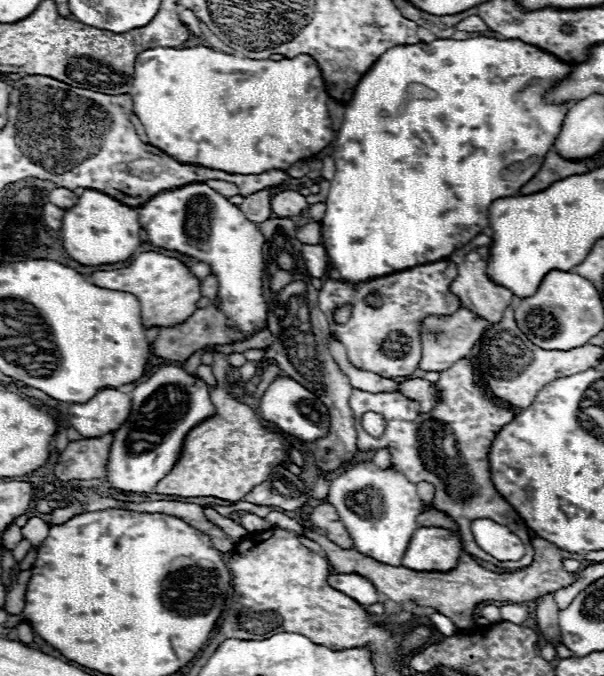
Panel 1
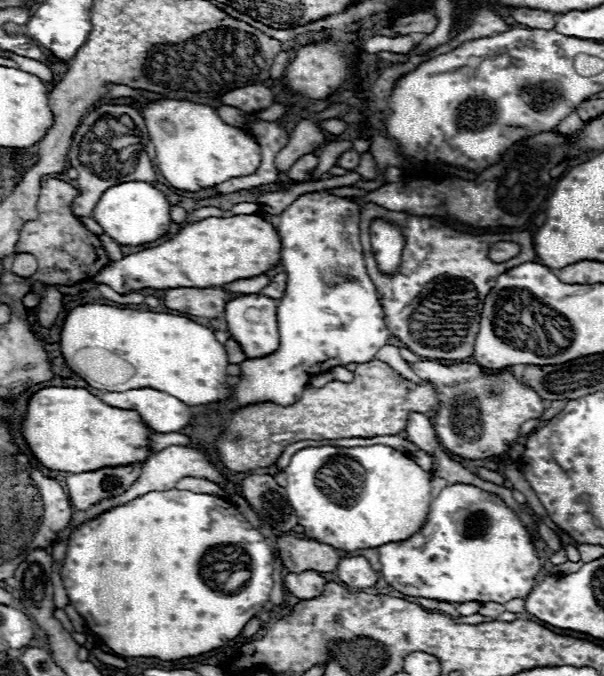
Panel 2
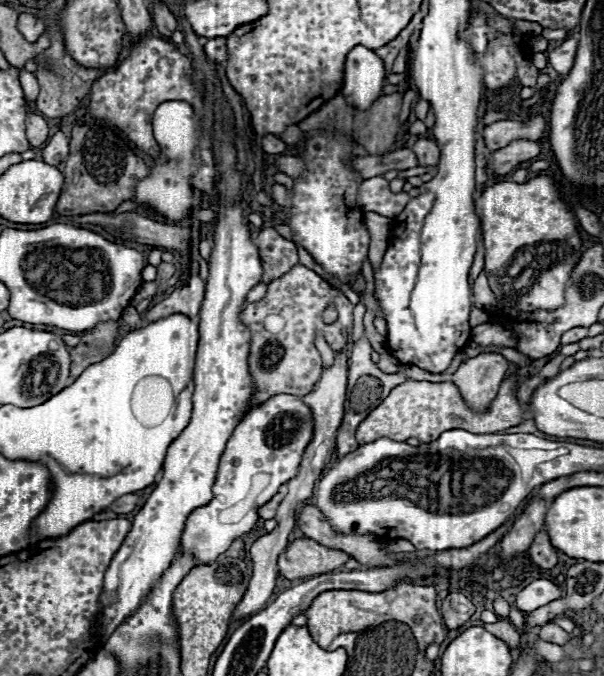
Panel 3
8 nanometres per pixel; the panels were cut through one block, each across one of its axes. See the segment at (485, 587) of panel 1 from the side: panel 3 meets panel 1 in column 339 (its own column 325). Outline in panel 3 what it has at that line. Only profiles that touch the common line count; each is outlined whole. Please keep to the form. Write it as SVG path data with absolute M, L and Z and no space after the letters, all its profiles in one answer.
M298 538L290 542L288 548L278 556L278 568L280 574L284 574L288 580L294 580L336 570L344 566L348 558L350 556L342 550L326 548L310 538Z

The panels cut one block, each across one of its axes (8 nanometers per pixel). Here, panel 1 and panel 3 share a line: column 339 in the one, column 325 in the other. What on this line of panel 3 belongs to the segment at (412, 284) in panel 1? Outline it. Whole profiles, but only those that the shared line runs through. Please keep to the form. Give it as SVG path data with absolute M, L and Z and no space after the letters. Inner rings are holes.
M302 264L268 284L266 296L240 312L240 322L250 330L248 372L254 378L250 406L256 408L276 394L306 396L312 392L322 374L322 358L314 346L314 334L322 332L332 350L344 348L348 344L346 334L352 330L352 310L354 306L342 292ZM330 304L338 310L338 318L332 324L324 324L322 312Z

